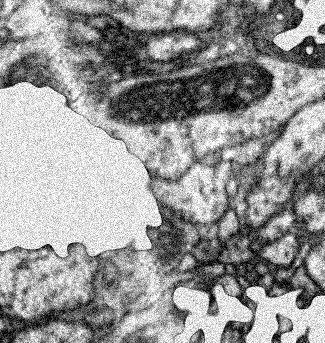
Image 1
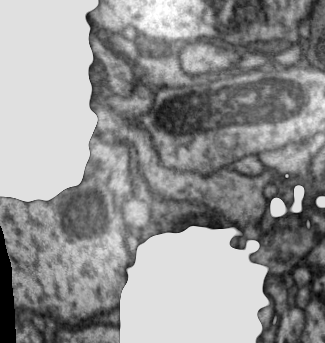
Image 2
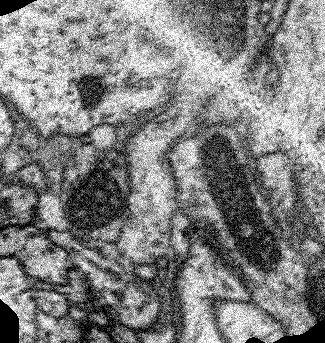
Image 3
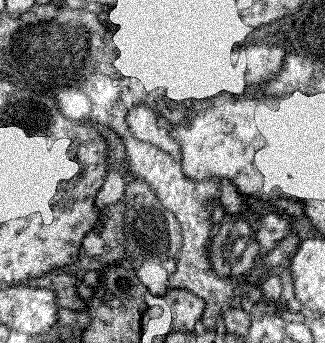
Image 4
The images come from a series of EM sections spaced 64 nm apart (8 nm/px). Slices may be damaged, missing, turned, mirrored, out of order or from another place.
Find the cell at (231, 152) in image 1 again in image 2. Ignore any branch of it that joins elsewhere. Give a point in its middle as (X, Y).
(291, 161)

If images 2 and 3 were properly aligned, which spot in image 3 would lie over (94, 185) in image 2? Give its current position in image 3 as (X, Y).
(120, 86)

